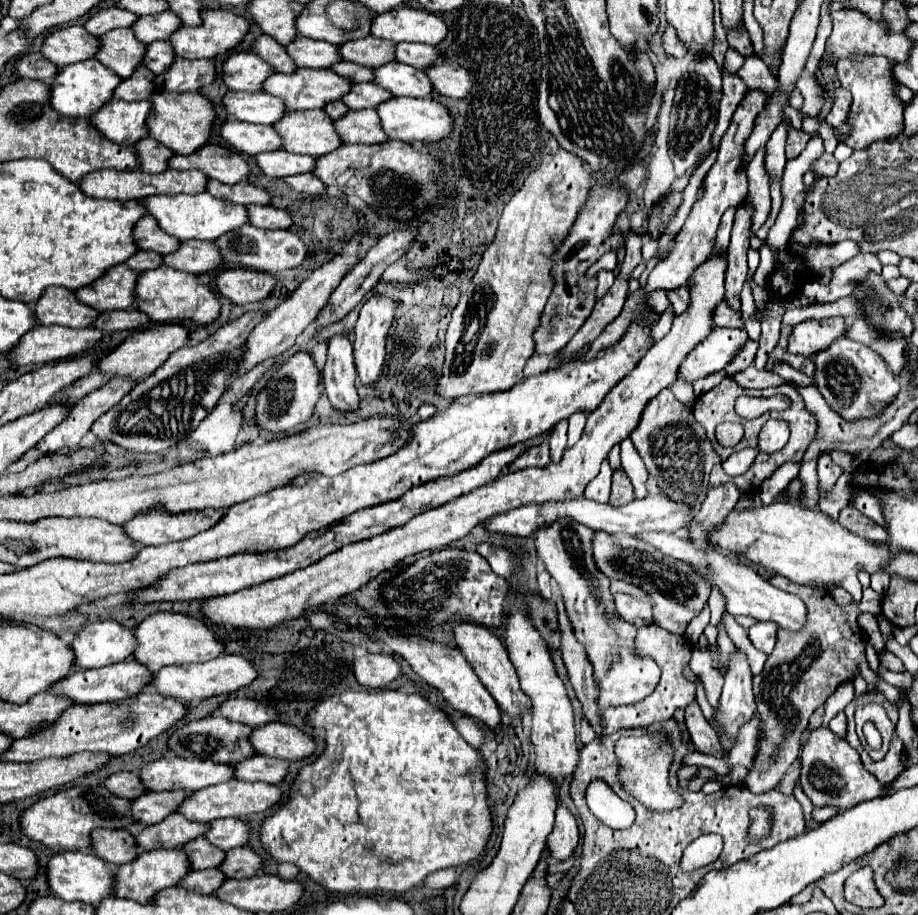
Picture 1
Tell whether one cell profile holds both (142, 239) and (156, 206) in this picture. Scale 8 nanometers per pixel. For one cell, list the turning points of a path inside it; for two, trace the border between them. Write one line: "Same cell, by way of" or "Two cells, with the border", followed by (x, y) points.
Two cells, with the border (146, 213), (153, 217), (154, 221), (157, 221), (162, 231), (180, 241)

